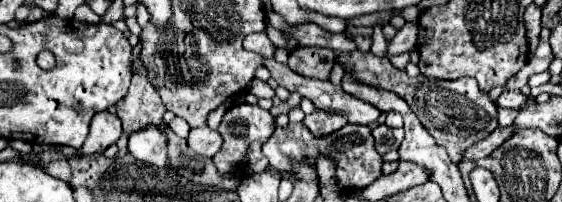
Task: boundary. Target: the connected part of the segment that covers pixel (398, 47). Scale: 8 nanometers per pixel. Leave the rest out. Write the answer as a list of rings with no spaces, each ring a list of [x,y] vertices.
[[[407,22],[407,24],[395,34],[395,38],[391,38],[391,42],[389,42],[389,56],[415,50],[417,30],[419,30],[419,22]]]

